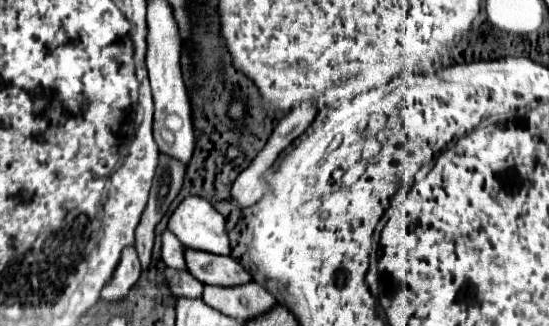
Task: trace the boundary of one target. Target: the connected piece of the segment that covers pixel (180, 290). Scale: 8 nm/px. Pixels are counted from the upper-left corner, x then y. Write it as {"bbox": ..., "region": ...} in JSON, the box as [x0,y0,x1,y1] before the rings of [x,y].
{"bbox":[165,269,203,299],"region":[[[165,269],[165,275],[175,297],[201,299],[203,285],[197,279],[193,279],[193,275],[189,275],[187,271],[175,271],[175,269]]]}

